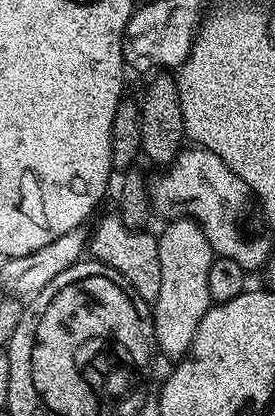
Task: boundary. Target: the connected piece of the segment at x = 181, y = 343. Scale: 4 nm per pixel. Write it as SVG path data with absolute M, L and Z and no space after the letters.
M180 218L164 223L163 233L158 233L159 257L161 258L161 294L153 302L153 315L155 318L155 344L167 356L172 356L172 361L178 362L187 355L189 346L197 334L197 326L201 326L201 318L213 303L209 294L209 268L213 253L201 226L194 220Z

